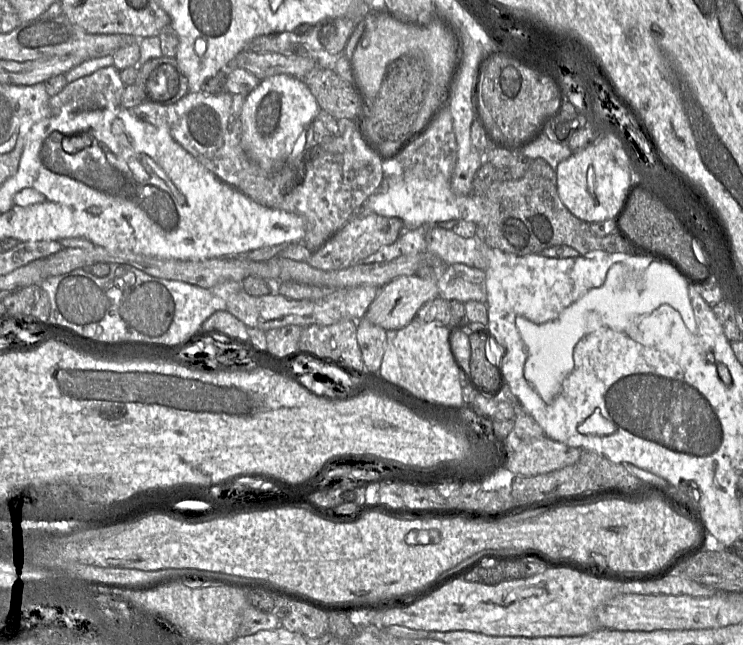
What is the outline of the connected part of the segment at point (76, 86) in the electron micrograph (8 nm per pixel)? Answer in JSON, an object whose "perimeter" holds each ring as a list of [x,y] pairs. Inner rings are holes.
{"perimeter":[[[114,65],[103,67],[88,76],[67,83],[60,93],[50,97],[49,108],[53,115],[113,109],[120,106],[124,88],[120,71]]]}

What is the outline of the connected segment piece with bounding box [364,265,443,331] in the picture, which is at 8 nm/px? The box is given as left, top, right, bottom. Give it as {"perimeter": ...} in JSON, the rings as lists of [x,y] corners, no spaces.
{"perimeter":[[[433,265],[433,268],[436,269],[436,276],[432,278],[421,278],[417,275],[400,276],[383,286],[369,305],[364,319],[386,331],[397,330],[409,324],[426,302],[438,297],[438,273],[443,266]]]}

